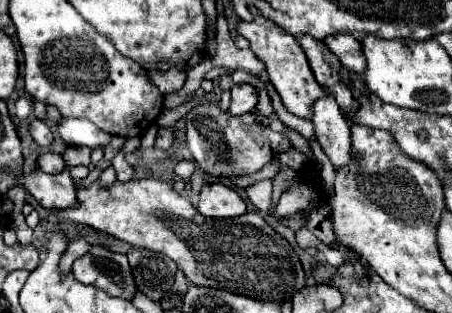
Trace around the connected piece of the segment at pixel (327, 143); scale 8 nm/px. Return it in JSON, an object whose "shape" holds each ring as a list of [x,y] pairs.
{"shape":[[[333,96],[321,98],[313,106],[313,124],[323,152],[329,156],[335,170],[351,162],[351,132],[349,122],[341,114]]]}

